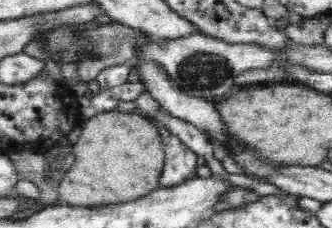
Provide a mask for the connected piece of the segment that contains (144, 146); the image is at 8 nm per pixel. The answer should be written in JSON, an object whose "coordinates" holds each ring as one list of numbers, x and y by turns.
{"coordinates":[[112,109,80,121,82,132,72,148,75,165,70,165,58,183,59,204,69,206,103,206,129,203,141,199,160,187,165,152,161,134,151,119,139,113,125,113]]}

